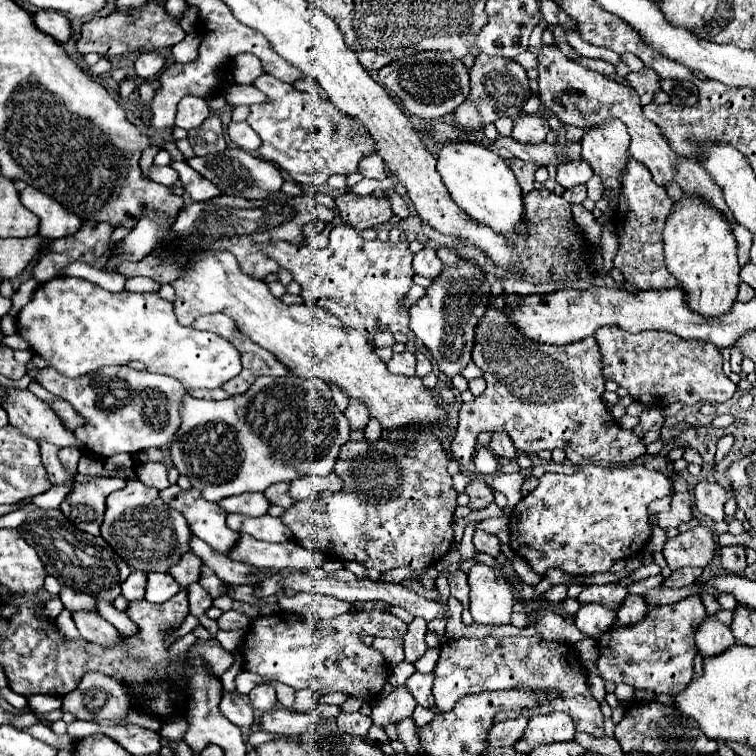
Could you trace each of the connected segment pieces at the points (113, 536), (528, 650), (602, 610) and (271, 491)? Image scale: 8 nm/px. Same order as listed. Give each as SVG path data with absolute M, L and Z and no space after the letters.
M127 480L123 490L113 492L107 498L105 520L101 524L101 536L113 546L113 550L133 568L141 572L169 572L173 564L189 552L191 530L185 518L169 508L155 488L145 486L139 480Z
M507 636L507 638L459 638L451 640L441 646L439 664L433 670L435 684L433 684L433 696L435 706L441 712L449 712L455 702L465 694L477 694L483 690L507 690L507 688L535 688L535 690L547 690L555 688L559 692L559 698L555 702L543 702L541 708L535 712L553 712L561 710L567 712L575 728L581 732L587 732L591 736L601 738L603 732L603 714L599 708L599 702L591 696L589 684L583 672L583 666L579 664L575 648L563 644L563 642L549 642L537 636Z
M599 604L581 606L577 616L575 616L577 628L583 634L587 634L587 636L601 636L601 634L605 634L611 628L613 622L615 622L613 610L609 610L605 606L599 606Z
M273 484L265 490L265 496L271 500L271 504L283 506L283 508L291 508L295 504L295 500L289 496L289 484Z

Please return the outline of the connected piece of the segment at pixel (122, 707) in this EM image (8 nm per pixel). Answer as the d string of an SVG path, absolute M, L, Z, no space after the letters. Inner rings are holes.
M87 672L77 690L63 698L63 712L71 712L77 720L123 720L129 708L125 684L103 672Z

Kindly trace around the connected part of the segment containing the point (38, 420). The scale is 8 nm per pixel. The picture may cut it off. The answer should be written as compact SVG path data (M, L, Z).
M7 388L7 402L3 404L5 412L9 414L9 424L19 428L25 436L33 438L33 440L49 440L51 444L57 444L57 446L75 446L79 448L81 452L85 452L85 444L81 444L75 436L73 436L73 430L69 430L65 424L61 424L61 418L45 404L41 402L39 398L35 398L29 390L15 390L15 388Z

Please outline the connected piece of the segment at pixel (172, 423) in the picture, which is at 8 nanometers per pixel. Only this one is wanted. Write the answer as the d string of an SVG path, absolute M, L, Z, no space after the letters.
M105 366L97 372L85 374L81 378L65 378L61 376L57 370L51 367L41 369L36 381L49 392L53 392L55 396L67 400L73 404L73 408L87 420L85 426L75 430L75 436L87 444L87 448L91 450L91 454L95 456L115 456L119 452L141 452L149 446L155 448L169 448L173 442L173 436L181 424L181 416L179 416L179 406L181 406L181 398L187 394L187 390L169 376L163 374L153 374L153 372L139 372L133 370L129 366Z

